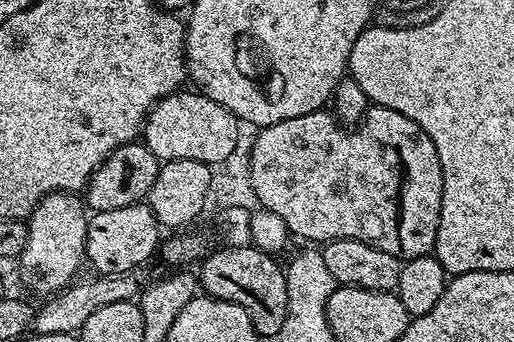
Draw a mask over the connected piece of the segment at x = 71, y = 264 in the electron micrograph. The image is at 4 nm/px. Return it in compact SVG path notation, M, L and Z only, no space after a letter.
M52 192L35 206L27 221L27 246L19 257L21 268L35 291L56 294L74 283L78 275L76 272L80 270L81 264L86 263L85 243L89 217L84 199L72 192Z

